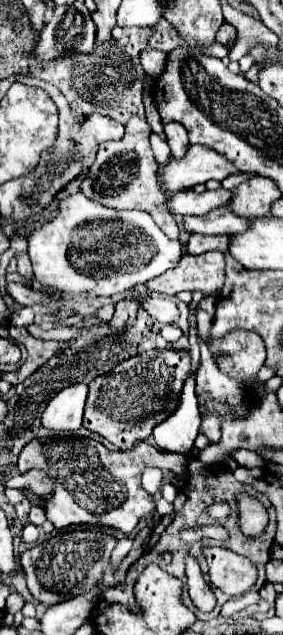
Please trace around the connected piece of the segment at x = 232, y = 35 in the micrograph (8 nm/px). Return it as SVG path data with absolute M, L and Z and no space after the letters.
M222 23L216 33L216 41L222 45L228 45L228 43L234 43L234 39L236 39L236 29L228 23Z

